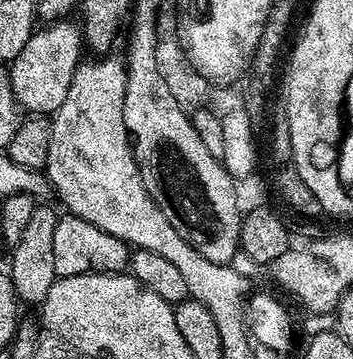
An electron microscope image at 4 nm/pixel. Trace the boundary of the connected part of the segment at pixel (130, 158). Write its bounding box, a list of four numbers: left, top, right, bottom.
[43,53,230,338]

